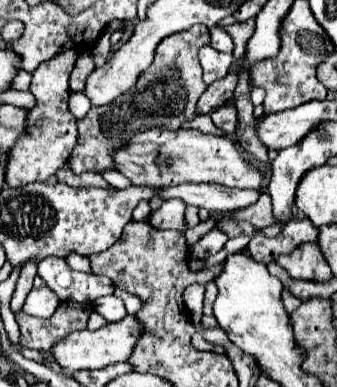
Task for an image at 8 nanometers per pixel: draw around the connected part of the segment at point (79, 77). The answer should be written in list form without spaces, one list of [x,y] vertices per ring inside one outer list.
[[[80,53],[80,57],[76,59],[76,67],[72,71],[72,91],[82,91],[86,77],[94,71],[94,59],[86,53]]]

